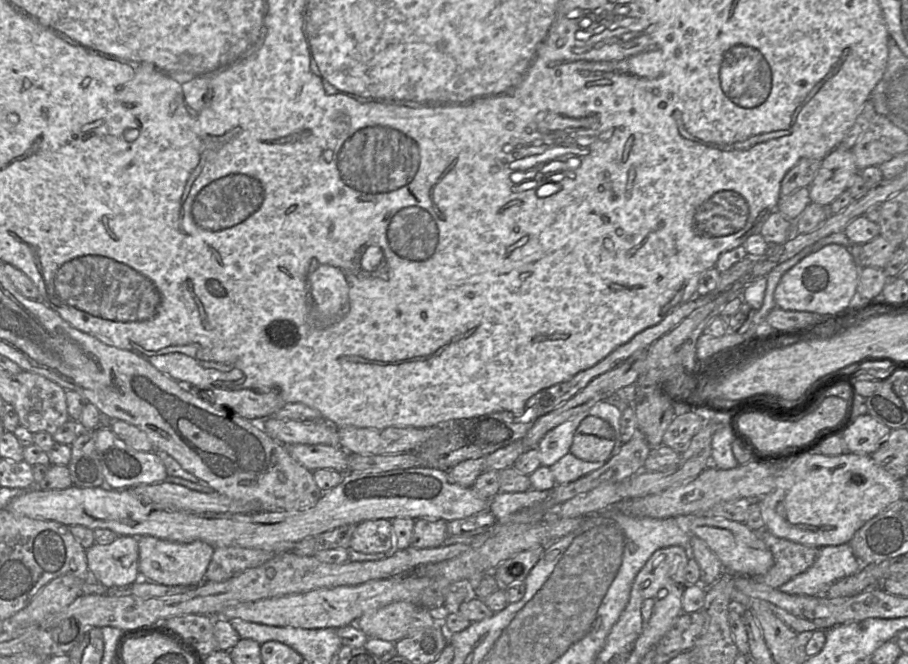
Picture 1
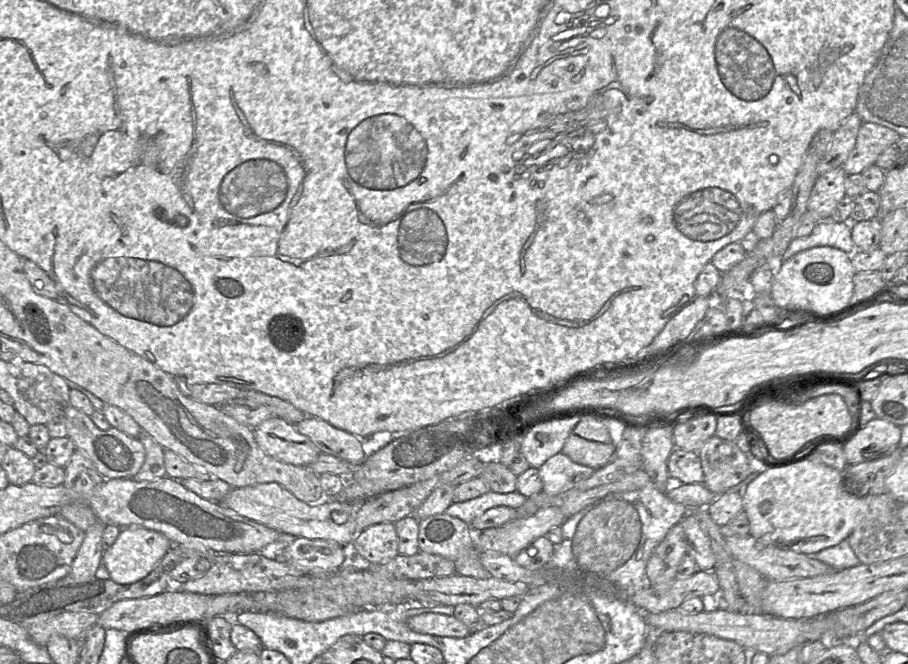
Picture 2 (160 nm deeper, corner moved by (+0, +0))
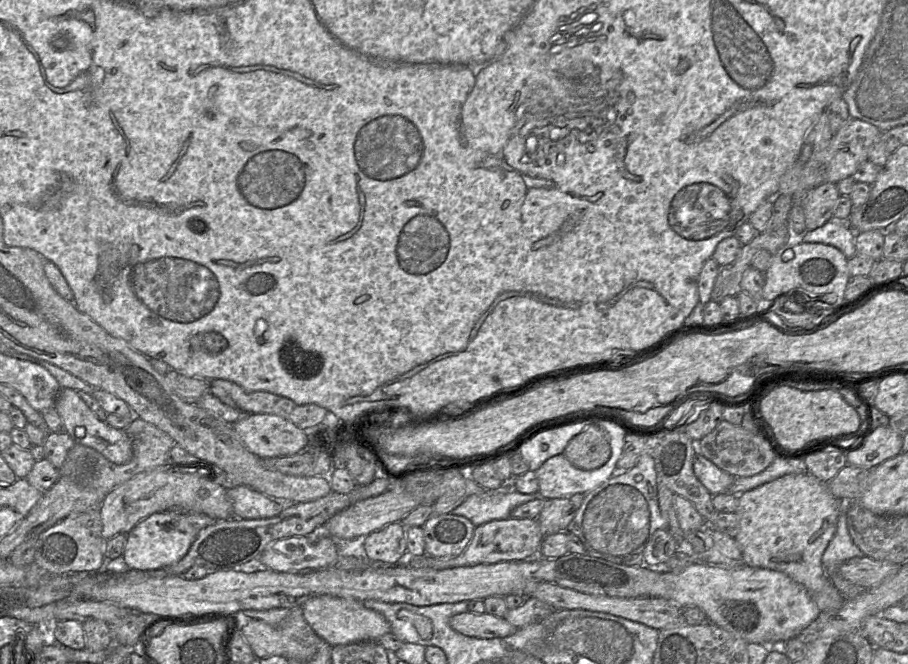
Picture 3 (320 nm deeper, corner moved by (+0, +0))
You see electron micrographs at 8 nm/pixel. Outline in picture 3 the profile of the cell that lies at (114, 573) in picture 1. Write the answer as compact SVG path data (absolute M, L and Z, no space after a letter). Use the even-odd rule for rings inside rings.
M164 511L149 515L138 522L127 534L122 557L129 569L158 570L181 560L195 540L199 530L180 511Z

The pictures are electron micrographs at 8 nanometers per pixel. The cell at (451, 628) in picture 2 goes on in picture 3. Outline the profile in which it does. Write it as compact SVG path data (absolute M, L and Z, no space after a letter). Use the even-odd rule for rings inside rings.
M460 613L449 620L450 627L465 636L481 639L503 638L514 634L518 628L511 625L503 617L488 613Z

